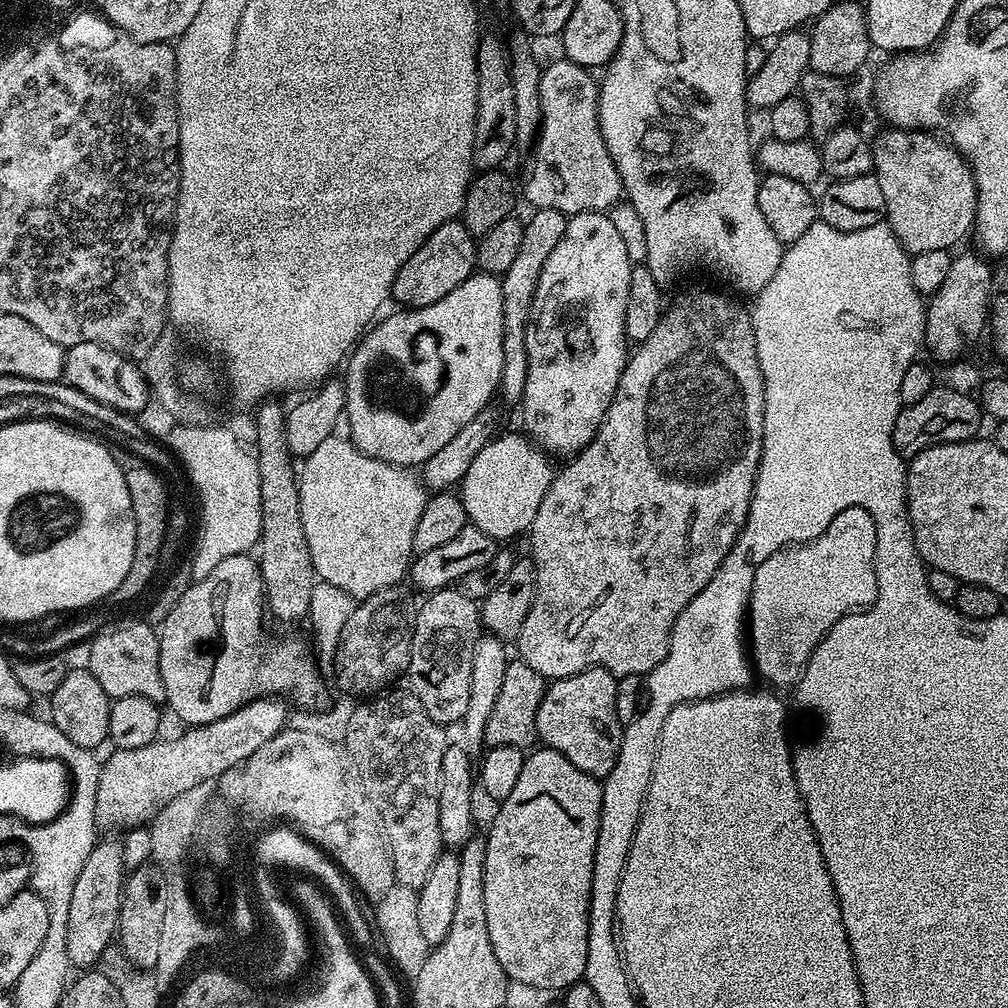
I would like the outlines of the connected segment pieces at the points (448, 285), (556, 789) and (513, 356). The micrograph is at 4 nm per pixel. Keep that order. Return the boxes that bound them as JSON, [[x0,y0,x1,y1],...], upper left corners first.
[[391,219,477,309],[484,747,604,994],[498,208,568,398]]

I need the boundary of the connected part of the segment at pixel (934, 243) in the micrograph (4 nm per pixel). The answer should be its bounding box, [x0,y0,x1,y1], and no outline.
[871,127,976,256]

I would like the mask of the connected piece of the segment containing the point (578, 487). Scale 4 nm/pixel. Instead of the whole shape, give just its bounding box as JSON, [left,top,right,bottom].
[518,292,764,681]

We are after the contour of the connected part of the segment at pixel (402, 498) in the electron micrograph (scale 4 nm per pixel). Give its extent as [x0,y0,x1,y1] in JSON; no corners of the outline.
[298,434,428,600]

